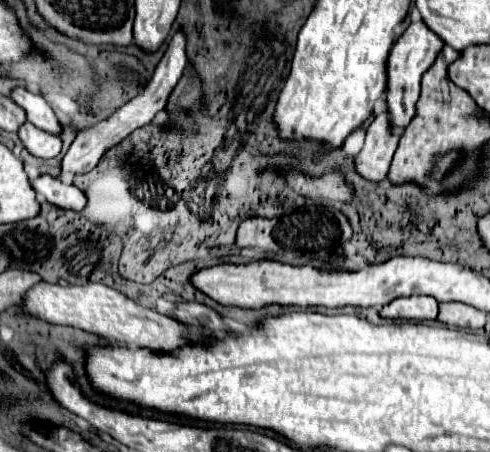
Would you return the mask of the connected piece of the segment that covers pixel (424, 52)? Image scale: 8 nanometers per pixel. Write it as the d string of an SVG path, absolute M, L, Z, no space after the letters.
M423 20L411 22L409 28L397 38L389 52L389 80L387 80L387 106L389 118L393 122L395 132L403 132L415 112L415 102L419 96L419 82L421 76L431 68L433 60L441 52L445 42L429 28Z

